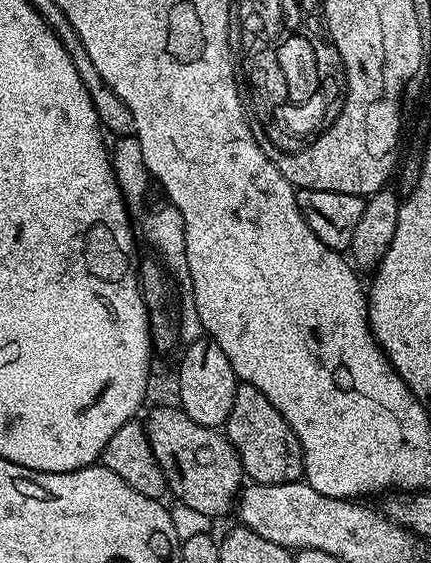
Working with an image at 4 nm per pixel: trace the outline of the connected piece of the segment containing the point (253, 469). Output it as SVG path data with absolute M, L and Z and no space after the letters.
M239 382L234 390L232 413L224 424L224 434L236 449L245 478L250 483L280 485L296 483L303 478L302 446L296 433L292 433L288 421L284 421L276 405L272 405L256 385Z

